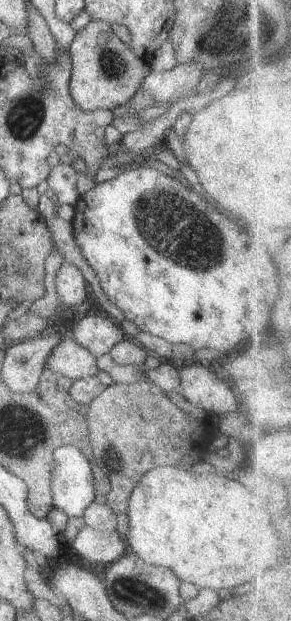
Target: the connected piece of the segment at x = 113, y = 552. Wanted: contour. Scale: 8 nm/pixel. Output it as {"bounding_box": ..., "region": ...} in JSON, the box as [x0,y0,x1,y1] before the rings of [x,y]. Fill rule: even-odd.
{"bounding_box":[70,526,127,567],"region":[[[85,526],[70,542],[77,556],[85,558],[94,567],[111,564],[127,552],[126,541],[117,531],[99,531]]]}

